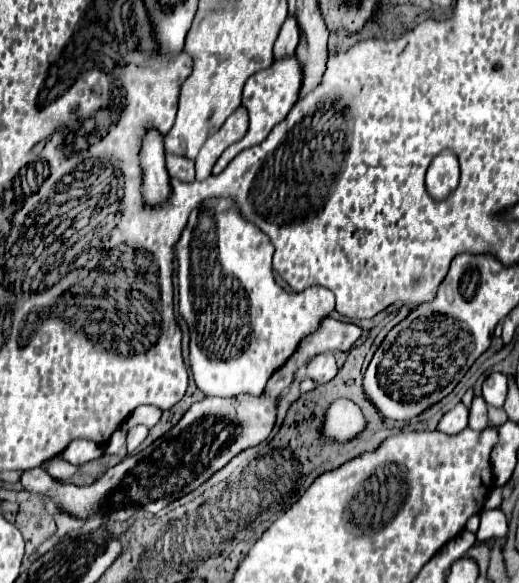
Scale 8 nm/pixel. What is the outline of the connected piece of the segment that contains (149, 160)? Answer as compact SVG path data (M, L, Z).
M156 127L144 129L140 139L140 167L142 167L142 185L140 193L146 205L156 207L170 197L170 175L166 171L162 133Z

